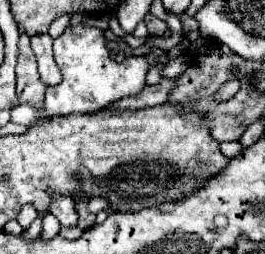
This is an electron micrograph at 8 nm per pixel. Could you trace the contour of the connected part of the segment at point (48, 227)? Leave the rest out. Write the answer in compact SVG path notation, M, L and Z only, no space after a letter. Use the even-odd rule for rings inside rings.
M47 212L47 214L43 216L43 232L41 232L41 236L53 238L53 234L57 234L59 228L61 228L61 224L57 222L57 218L53 218L53 214Z

